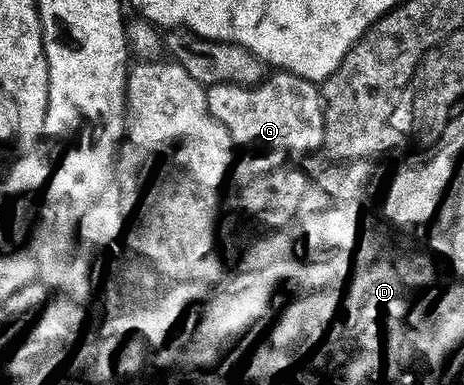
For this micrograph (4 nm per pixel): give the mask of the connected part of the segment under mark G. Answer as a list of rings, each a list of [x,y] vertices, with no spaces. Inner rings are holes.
[[[274,72],[255,86],[216,84],[206,87],[206,99],[212,116],[224,124],[235,147],[246,153],[247,164],[258,176],[283,169],[289,158],[302,158],[322,146],[322,91],[300,76]]]

